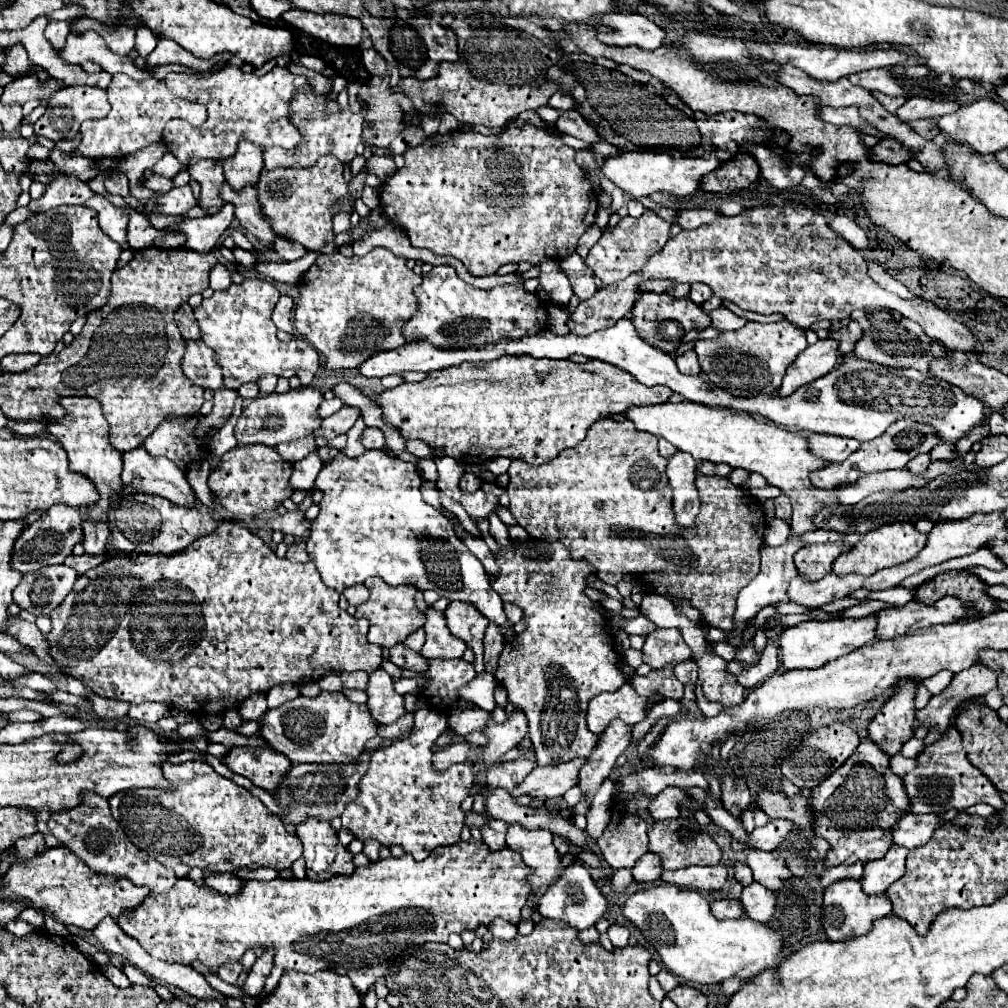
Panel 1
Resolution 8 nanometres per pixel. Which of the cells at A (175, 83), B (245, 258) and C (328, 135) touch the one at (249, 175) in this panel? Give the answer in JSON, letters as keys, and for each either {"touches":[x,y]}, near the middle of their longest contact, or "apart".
{"A":{"touches":[237,145]},"B":"apart","C":{"touches":[262,157]}}

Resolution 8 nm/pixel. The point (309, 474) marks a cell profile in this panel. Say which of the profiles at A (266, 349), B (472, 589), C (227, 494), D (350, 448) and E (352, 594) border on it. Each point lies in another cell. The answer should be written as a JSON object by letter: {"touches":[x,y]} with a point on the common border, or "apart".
{"A":"apart","B":{"touches":[318,474]},"C":{"touches":[290,476]},"D":"apart","E":"apart"}

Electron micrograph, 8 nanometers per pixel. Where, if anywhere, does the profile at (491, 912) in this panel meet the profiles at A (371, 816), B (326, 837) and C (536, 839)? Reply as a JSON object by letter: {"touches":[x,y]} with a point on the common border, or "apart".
{"A":{"touches":[430,852]},"B":{"touches":[330,877]},"C":{"touches":[524,863]}}

